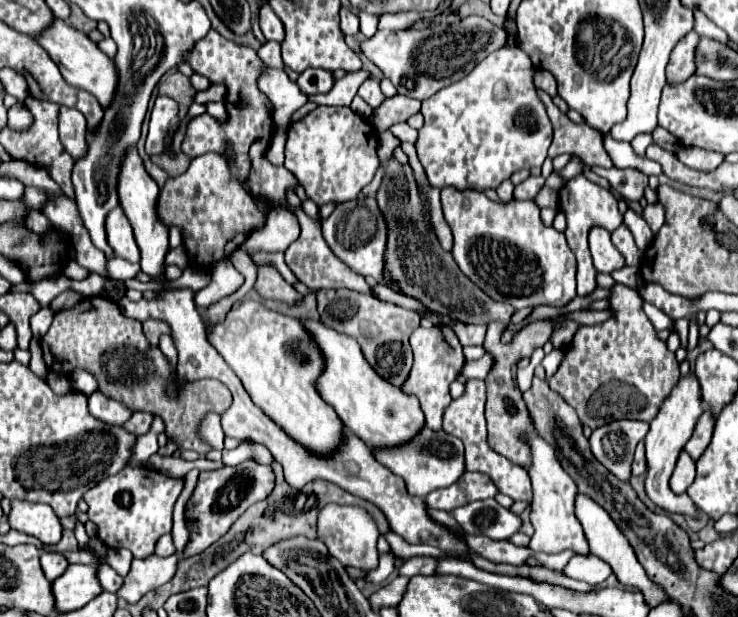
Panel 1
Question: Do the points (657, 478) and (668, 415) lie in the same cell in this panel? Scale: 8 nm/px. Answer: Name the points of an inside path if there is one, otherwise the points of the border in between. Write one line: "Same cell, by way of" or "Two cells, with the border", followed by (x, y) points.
Same cell, by way of (663, 449)

